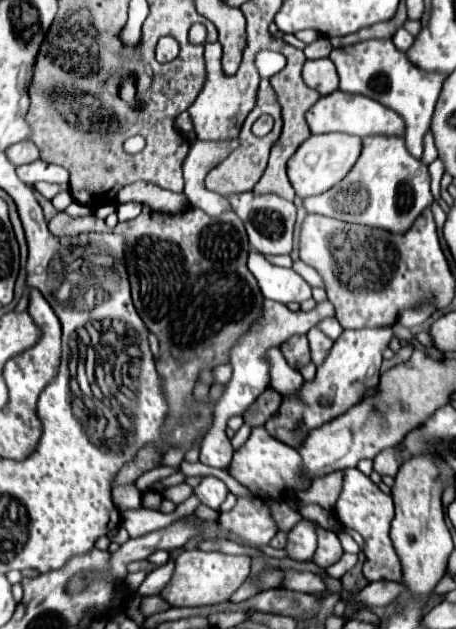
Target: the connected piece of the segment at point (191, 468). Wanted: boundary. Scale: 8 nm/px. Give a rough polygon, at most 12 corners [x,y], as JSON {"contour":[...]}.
{"contour":[[183,460],[180,472],[187,477],[213,475],[237,497],[253,495],[227,475],[227,470],[207,466],[200,461]]}

